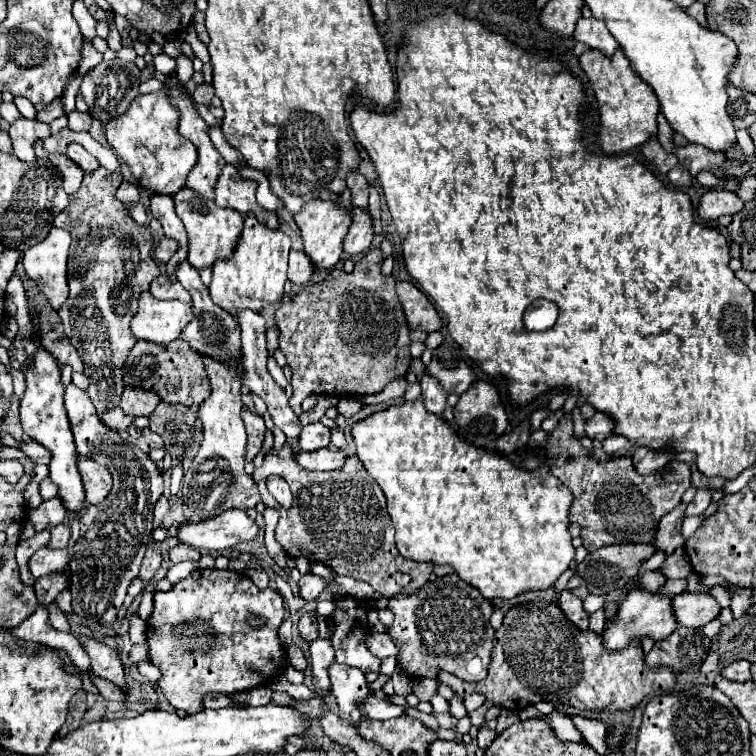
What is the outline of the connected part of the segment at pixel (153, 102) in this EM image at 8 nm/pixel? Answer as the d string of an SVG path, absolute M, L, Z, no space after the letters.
M156 91L148 95L138 95L122 115L110 119L106 125L108 145L130 167L140 187L156 195L178 193L184 187L188 173L198 161L196 147L188 139L180 137L178 121L180 111L172 107L170 97L164 91Z

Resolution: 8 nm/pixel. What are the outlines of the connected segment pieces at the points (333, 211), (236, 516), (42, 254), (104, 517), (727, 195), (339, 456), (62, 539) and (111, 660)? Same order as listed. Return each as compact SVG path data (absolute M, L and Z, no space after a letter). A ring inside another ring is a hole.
M314 199L314 201L308 201L302 207L302 211L298 211L294 215L294 221L296 221L296 225L300 229L300 235L302 235L302 241L304 241L304 253L312 261L314 271L332 269L340 261L342 241L344 241L344 237L348 233L348 227L352 223L348 211L350 211L350 203L344 201L344 199L340 199L338 203Z
M228 509L218 517L200 523L184 523L178 527L178 541L192 545L204 553L222 553L238 543L258 537L258 523L240 509Z
M56 229L48 237L26 249L22 265L26 275L38 283L40 293L48 299L50 307L58 311L68 299L68 277L66 277L66 259L70 249L70 233L66 229Z
M74 383L66 387L64 405L76 449L108 467L114 477L108 497L98 505L88 505L80 517L80 539L76 541L70 559L72 613L82 617L86 625L112 625L116 623L116 615L124 603L126 587L134 577L138 577L146 543L152 539L152 511L164 491L162 473L144 451L100 423L88 393L78 389Z
M708 191L698 205L700 219L718 219L722 215L734 215L744 209L744 203L732 191Z
M320 449L312 453L296 453L296 463L306 471L336 471L344 467L344 453Z
M60 523L52 529L52 537L48 541L48 547L50 549L64 549L68 545L68 539L70 539L70 527L66 523Z
M82 637L82 645L84 645L84 649L88 651L88 655L92 659L90 671L94 671L94 675L98 675L98 677L104 677L104 679L116 683L122 691L128 693L130 685L126 681L124 667L120 663L118 653L114 649L110 649L108 645L98 643L94 639L88 639L88 637Z

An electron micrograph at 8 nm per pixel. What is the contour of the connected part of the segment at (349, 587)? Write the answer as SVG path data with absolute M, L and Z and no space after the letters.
M335 574L334 581L345 588L348 595L353 596L358 600L369 600L374 594L373 588L368 583L355 580L351 577Z

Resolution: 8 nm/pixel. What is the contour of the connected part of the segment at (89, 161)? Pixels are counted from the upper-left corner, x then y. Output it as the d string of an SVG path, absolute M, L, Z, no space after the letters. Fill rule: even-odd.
M70 143L66 155L68 155L80 169L84 169L84 171L94 171L94 169L100 167L98 161L96 161L96 157L92 157L92 155L90 155L82 145L78 145L78 143Z

